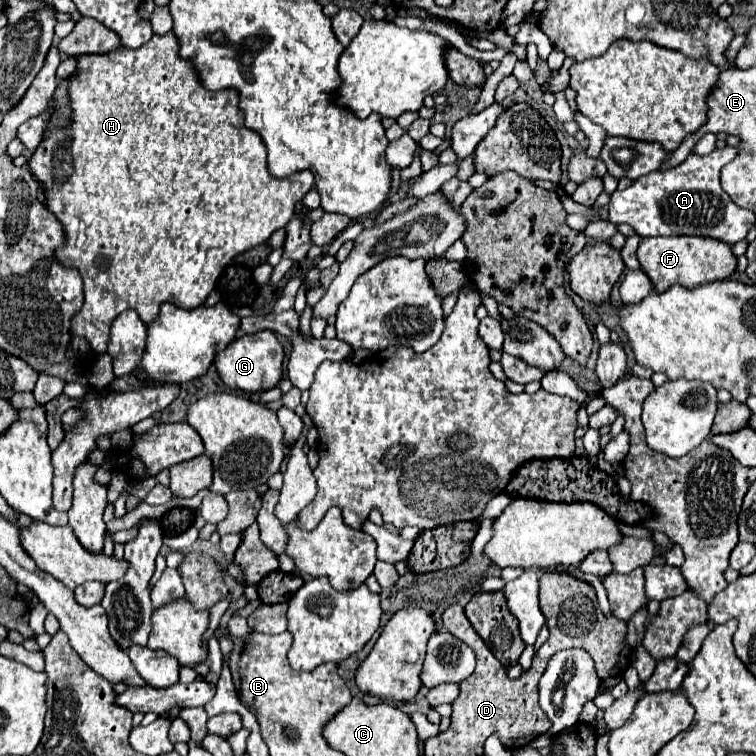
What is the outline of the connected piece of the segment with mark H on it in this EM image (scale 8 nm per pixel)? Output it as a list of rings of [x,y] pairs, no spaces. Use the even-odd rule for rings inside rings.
[[[170,32],[164,36],[154,34],[152,40],[144,44],[140,50],[118,48],[106,56],[104,54],[78,56],[76,72],[68,78],[68,94],[70,94],[70,110],[72,110],[70,126],[66,128],[48,126],[40,146],[34,150],[34,154],[28,160],[28,168],[32,176],[36,178],[36,182],[42,184],[46,190],[46,202],[44,202],[46,208],[58,218],[58,222],[64,228],[66,244],[54,250],[56,260],[62,266],[76,268],[84,280],[84,306],[72,318],[72,336],[82,336],[90,346],[90,354],[84,360],[80,360],[82,370],[88,370],[94,364],[94,360],[106,352],[106,346],[110,340],[110,326],[116,320],[116,316],[120,316],[124,310],[128,308],[136,310],[140,320],[144,324],[150,324],[156,320],[160,306],[164,302],[170,302],[178,308],[202,306],[208,294],[212,292],[218,276],[222,274],[224,266],[228,266],[228,262],[232,262],[236,254],[242,254],[258,244],[264,244],[278,228],[284,228],[290,222],[296,204],[312,190],[314,178],[312,174],[308,174],[308,170],[304,174],[294,174],[292,178],[286,178],[286,180],[278,180],[268,174],[264,144],[260,142],[260,136],[256,132],[250,132],[244,126],[244,116],[238,110],[236,92],[234,90],[220,90],[220,92],[204,90],[204,86],[198,84],[194,66],[178,56],[178,38]],[[64,142],[70,142],[70,150],[66,150],[66,156],[64,156]]]

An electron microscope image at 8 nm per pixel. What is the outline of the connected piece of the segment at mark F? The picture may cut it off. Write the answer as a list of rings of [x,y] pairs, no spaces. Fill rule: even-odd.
[[[672,236],[672,238],[642,238],[638,246],[640,268],[648,274],[654,292],[666,292],[674,284],[694,288],[714,280],[726,280],[736,270],[736,256],[726,242],[702,236]]]

